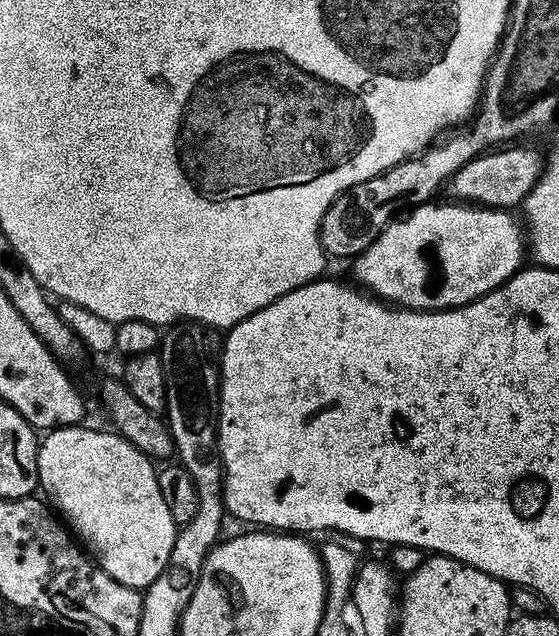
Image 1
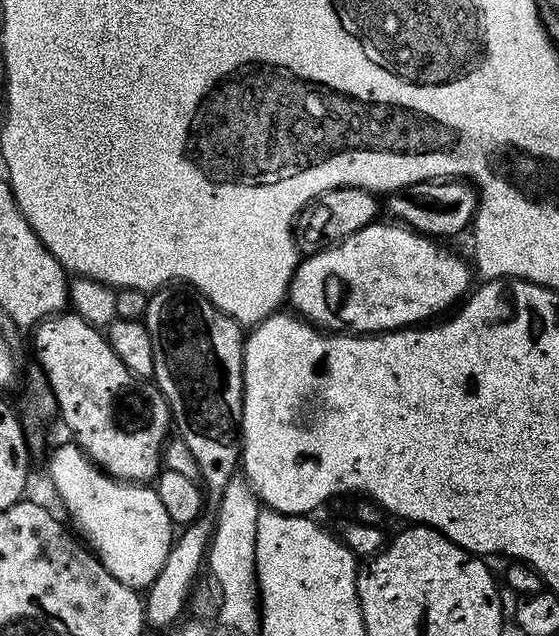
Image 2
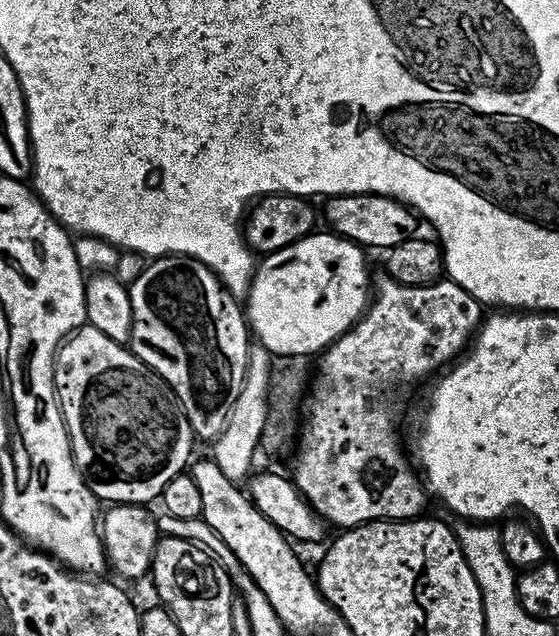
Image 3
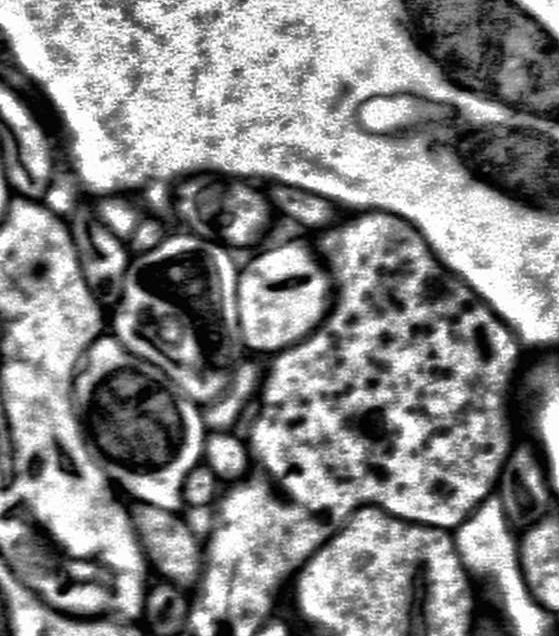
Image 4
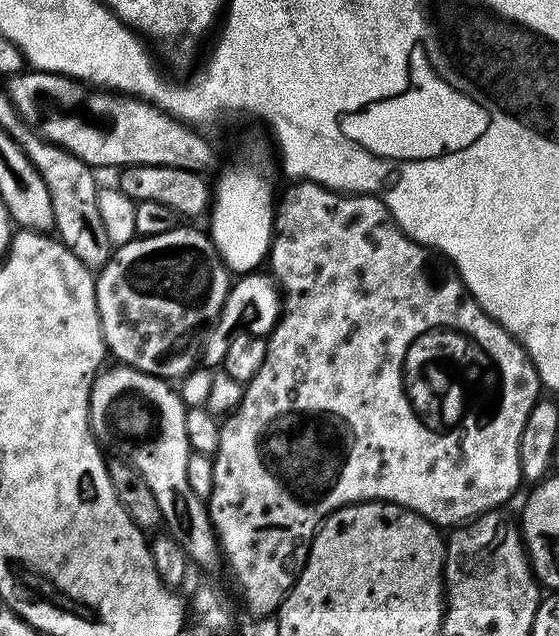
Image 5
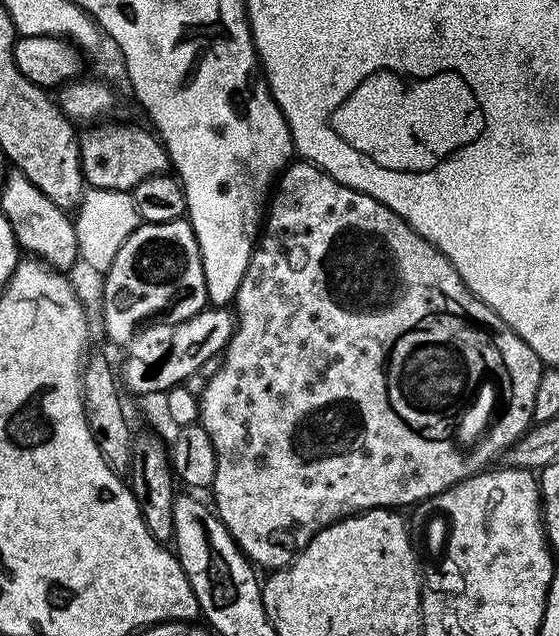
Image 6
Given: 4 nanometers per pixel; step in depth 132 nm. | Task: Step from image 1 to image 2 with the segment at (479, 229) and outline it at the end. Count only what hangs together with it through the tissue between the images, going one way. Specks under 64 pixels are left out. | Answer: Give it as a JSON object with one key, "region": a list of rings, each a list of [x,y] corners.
{"region":[[[373,222],[371,224],[368,224],[362,230],[358,230],[354,234],[350,234],[349,236],[347,236],[346,239],[339,240],[339,242],[337,242],[337,244],[329,244],[327,246],[321,247],[319,249],[321,252],[316,252],[313,254],[313,256],[306,257],[305,260],[303,257],[303,259],[301,259],[299,261],[299,263],[297,263],[296,272],[292,275],[292,281],[290,281],[288,284],[288,293],[286,295],[287,303],[289,305],[292,303],[291,311],[293,313],[295,313],[295,315],[307,320],[309,324],[315,326],[317,329],[320,329],[320,330],[347,330],[349,333],[352,333],[352,334],[379,334],[382,332],[394,332],[394,331],[397,331],[399,329],[406,328],[409,326],[419,325],[421,322],[431,321],[433,318],[436,318],[436,317],[431,318],[431,316],[436,316],[439,314],[439,312],[446,311],[447,308],[450,307],[451,304],[455,302],[455,300],[457,300],[457,302],[460,302],[465,299],[466,293],[469,291],[468,283],[471,282],[472,276],[474,277],[474,272],[473,272],[473,269],[470,267],[469,261],[467,264],[467,262],[464,261],[463,258],[460,257],[458,253],[451,252],[451,250],[448,248],[439,248],[439,246],[436,245],[439,243],[437,243],[437,241],[435,239],[433,239],[433,237],[424,236],[420,232],[413,232],[411,228],[409,228],[399,222],[387,222],[388,224],[380,224],[380,223],[381,222]]]}

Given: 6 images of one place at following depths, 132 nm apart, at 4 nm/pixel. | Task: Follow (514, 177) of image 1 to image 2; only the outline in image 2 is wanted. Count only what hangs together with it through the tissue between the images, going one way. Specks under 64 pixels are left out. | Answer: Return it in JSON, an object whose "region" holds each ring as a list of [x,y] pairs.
{"region":[[[455,178],[442,180],[424,180],[421,184],[409,184],[406,188],[393,191],[386,200],[386,212],[393,221],[399,222],[420,232],[424,236],[441,238],[440,236],[456,236],[467,229],[476,214],[478,197],[471,184]]]}

